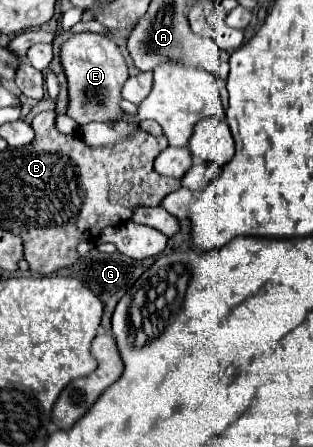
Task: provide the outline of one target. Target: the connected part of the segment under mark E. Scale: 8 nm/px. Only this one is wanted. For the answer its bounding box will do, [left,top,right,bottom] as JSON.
[59,32,129,126]

